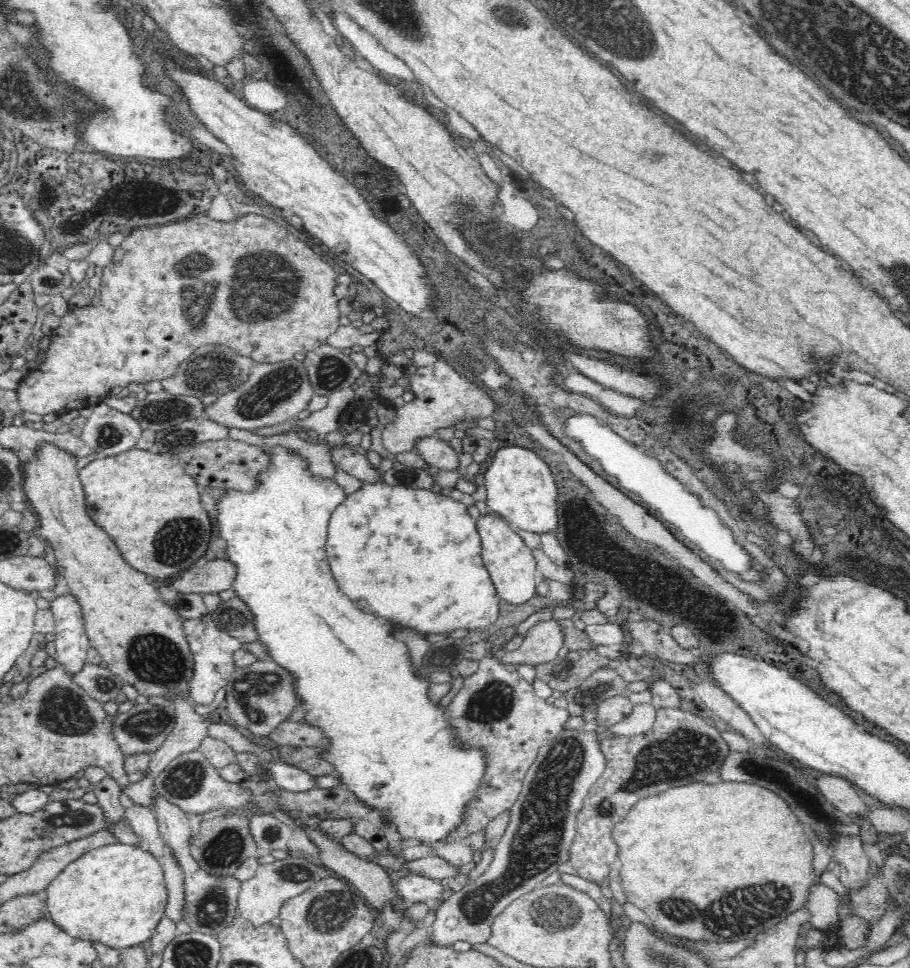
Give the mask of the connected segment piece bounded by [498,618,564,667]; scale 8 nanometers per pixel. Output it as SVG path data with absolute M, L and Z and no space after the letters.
M555 619L539 621L525 634L519 648L506 651L498 656L498 661L503 664L528 664L535 666L547 663L561 654L564 650L564 636L559 623Z

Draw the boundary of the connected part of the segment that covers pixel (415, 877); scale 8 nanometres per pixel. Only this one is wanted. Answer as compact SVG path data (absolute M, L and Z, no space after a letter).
M404 869L406 874L401 875L396 882L398 893L404 897L405 902L425 901L433 902L443 893L443 887L436 878L430 875L422 875L408 869Z

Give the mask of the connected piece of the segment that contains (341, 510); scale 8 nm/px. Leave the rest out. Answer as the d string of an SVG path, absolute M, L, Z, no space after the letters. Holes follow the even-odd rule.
M383 480L363 482L356 492L344 494L344 498L332 508L326 531L324 553L334 585L362 612L384 618L401 629L403 635L450 633L458 628L470 631L498 620L500 596L480 557L474 518L462 502L431 489L392 485ZM374 492L380 504L392 506L394 510L374 510Z

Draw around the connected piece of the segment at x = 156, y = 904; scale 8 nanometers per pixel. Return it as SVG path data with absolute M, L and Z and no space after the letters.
M102 844L68 862L42 893L47 918L71 938L98 942L116 951L143 946L153 936L167 903L158 860L140 847Z

